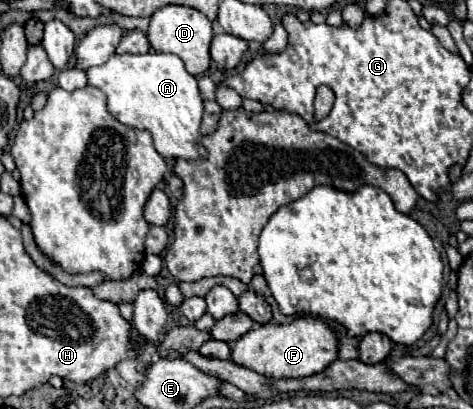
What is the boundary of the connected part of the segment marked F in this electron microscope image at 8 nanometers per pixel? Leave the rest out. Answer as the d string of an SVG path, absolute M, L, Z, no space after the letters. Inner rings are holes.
M302 316L290 324L280 324L280 326L274 324L256 326L232 344L232 356L230 356L232 362L268 378L312 376L322 372L336 358L338 358L336 334L320 318L312 318L312 316Z

